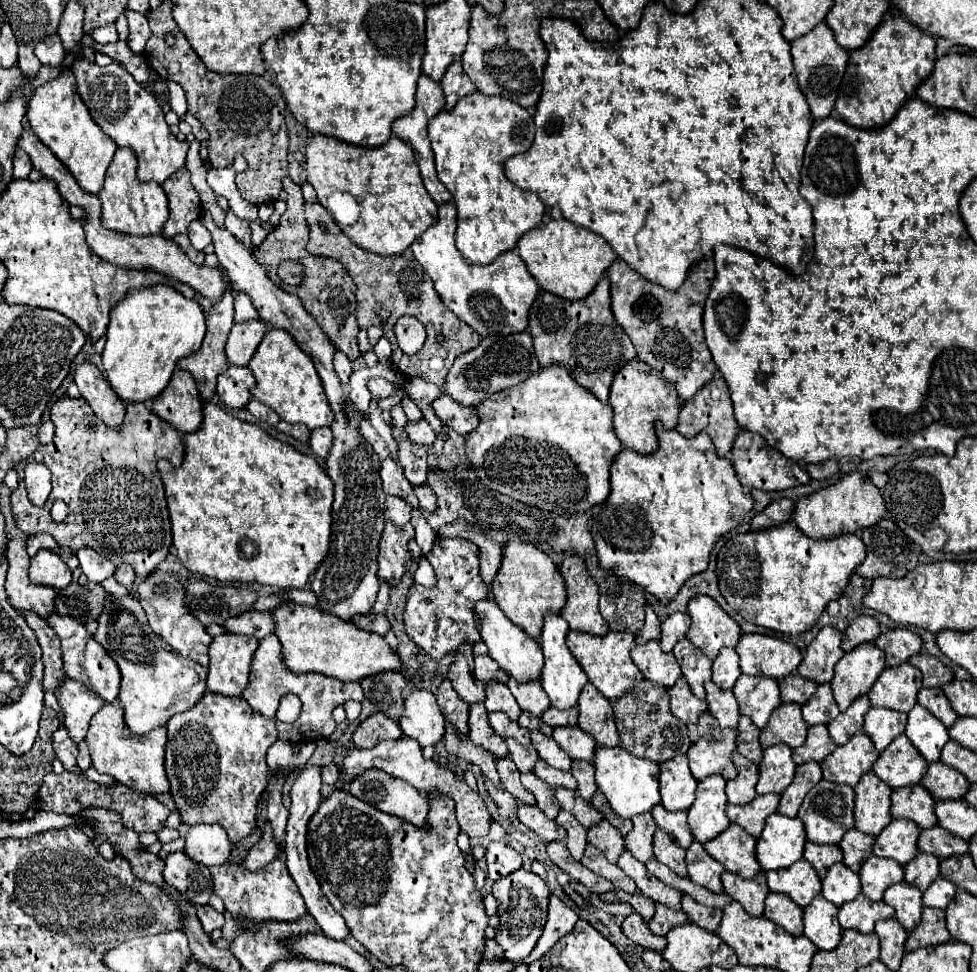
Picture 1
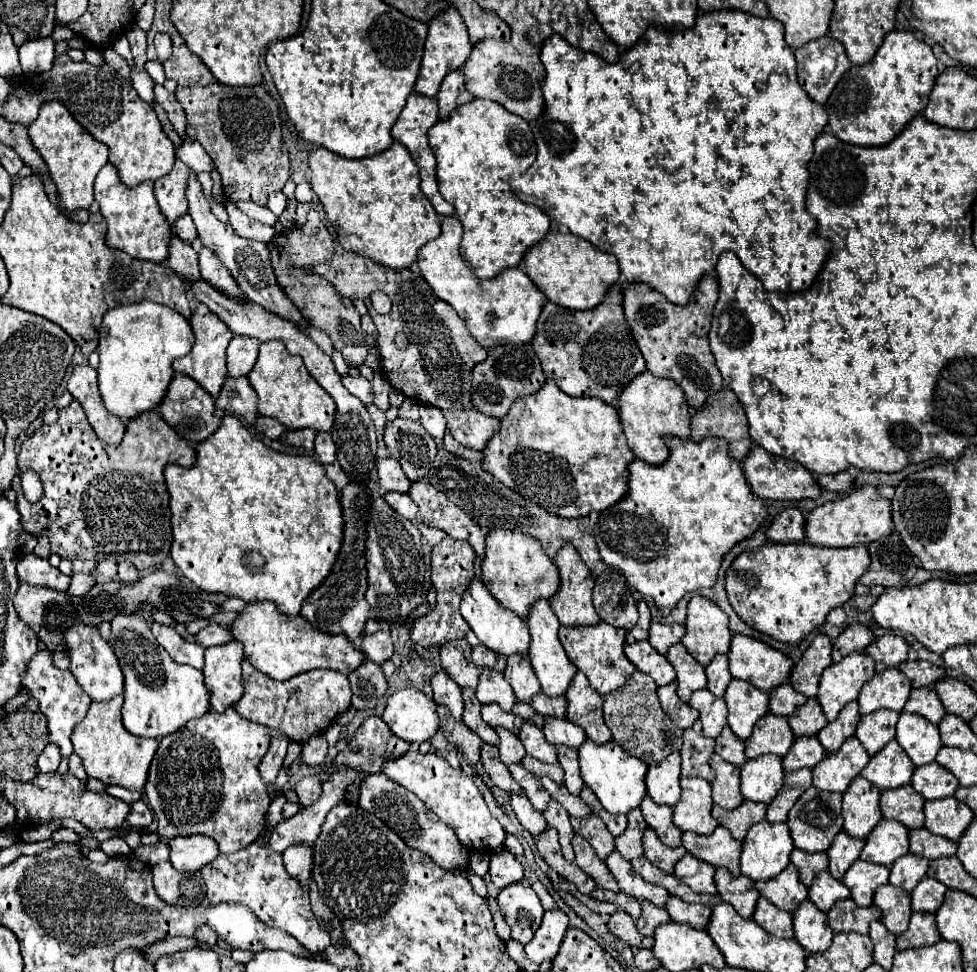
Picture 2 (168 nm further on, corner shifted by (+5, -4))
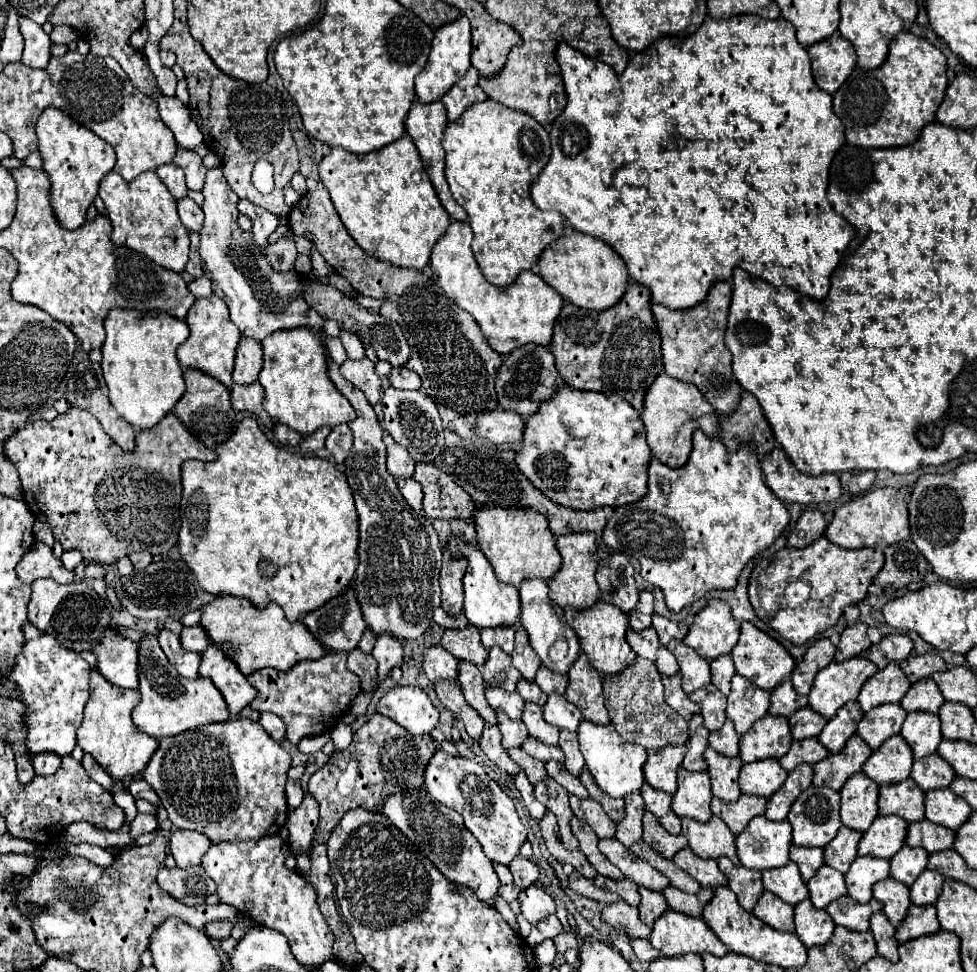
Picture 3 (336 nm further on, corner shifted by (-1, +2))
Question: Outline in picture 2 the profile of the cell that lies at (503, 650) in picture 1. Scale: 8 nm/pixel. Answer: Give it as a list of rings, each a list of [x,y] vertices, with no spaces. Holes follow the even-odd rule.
[[[473,579],[473,583],[465,589],[463,601],[461,601],[461,615],[465,617],[471,631],[479,637],[479,641],[487,649],[491,649],[491,651],[495,651],[503,657],[511,657],[511,655],[517,655],[517,653],[527,655],[529,643],[531,643],[527,621],[517,617],[509,609],[503,609],[479,579]]]

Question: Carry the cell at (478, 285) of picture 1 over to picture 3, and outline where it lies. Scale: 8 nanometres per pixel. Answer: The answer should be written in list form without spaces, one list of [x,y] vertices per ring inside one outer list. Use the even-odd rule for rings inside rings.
[[[453,221],[447,227],[447,233],[435,245],[431,253],[431,269],[435,283],[451,297],[461,309],[465,309],[481,327],[487,343],[501,355],[511,353],[513,349],[535,343],[549,345],[553,337],[553,325],[561,313],[563,297],[551,289],[535,271],[525,271],[509,287],[495,287],[483,277],[473,251],[471,251],[473,231],[467,223]]]

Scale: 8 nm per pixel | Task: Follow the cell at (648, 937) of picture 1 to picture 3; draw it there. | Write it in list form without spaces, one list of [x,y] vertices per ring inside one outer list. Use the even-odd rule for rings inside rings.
[[[617,901],[617,903],[607,903],[601,911],[601,919],[605,923],[609,923],[615,929],[625,931],[629,937],[637,937],[637,939],[649,939],[651,935],[651,927],[647,927],[641,919],[639,919],[639,911],[637,907],[627,905],[625,901]]]

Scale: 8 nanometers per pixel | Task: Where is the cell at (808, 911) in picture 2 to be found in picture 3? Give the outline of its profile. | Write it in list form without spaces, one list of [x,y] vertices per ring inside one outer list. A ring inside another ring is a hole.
[[[809,899],[795,905],[795,933],[805,947],[827,943],[833,929],[833,919],[823,909],[815,909]]]

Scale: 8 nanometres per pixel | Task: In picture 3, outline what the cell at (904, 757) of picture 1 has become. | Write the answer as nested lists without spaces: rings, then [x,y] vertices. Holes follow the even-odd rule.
[[[901,735],[889,737],[863,765],[863,773],[875,783],[901,783],[909,777],[913,765],[911,747],[903,741]]]

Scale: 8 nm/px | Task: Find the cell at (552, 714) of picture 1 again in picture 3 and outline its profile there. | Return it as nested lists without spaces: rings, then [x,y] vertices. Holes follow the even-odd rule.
[[[541,667],[535,677],[535,683],[541,687],[541,691],[545,695],[551,695],[551,693],[563,695],[567,689],[567,675],[565,673],[551,673],[551,669]]]

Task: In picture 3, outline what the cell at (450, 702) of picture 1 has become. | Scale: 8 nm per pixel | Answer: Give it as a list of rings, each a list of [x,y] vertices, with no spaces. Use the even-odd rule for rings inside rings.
[[[431,645],[423,655],[423,669],[431,681],[437,681],[437,679],[457,681],[457,673],[459,673],[457,665],[459,665],[459,659],[453,657],[441,645]]]

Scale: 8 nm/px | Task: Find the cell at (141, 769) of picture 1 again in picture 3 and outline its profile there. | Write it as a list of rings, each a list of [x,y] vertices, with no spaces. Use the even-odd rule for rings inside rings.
[[[91,669],[91,679],[89,679],[89,701],[85,705],[85,719],[81,727],[77,729],[77,745],[95,757],[95,761],[115,779],[123,779],[125,775],[137,775],[139,771],[145,769],[147,761],[159,747],[157,739],[151,735],[143,733],[141,729],[135,727],[131,719],[133,707],[139,703],[139,691],[123,689],[117,685],[111,685],[97,669]]]

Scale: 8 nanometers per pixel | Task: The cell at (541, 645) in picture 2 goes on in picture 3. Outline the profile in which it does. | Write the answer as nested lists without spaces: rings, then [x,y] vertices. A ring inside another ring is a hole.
[[[527,579],[519,587],[519,599],[521,599],[521,625],[529,633],[531,647],[543,661],[543,665],[555,673],[567,673],[569,667],[575,663],[575,657],[581,651],[577,633],[567,625],[563,609],[555,605],[549,599],[549,587],[543,579]]]

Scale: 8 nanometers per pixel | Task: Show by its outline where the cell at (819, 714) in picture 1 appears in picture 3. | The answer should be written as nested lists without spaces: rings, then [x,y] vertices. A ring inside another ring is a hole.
[[[805,707],[799,709],[797,713],[793,713],[789,717],[789,727],[791,727],[791,735],[793,739],[809,739],[809,737],[817,737],[823,727],[825,727],[827,719],[823,719],[819,713],[815,713],[813,709]]]

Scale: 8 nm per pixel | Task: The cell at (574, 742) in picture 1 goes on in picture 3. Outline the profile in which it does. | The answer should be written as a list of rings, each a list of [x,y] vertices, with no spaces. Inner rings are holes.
[[[557,693],[549,695],[543,707],[543,715],[547,723],[557,725],[559,729],[569,729],[569,731],[577,731],[579,723],[583,721],[581,711],[575,705],[571,705],[565,697],[559,697]]]

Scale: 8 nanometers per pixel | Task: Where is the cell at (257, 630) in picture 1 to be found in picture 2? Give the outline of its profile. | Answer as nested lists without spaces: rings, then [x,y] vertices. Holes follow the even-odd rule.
[[[209,623],[209,627],[205,627],[205,629],[201,629],[197,633],[197,643],[201,643],[203,647],[223,645],[223,643],[229,643],[231,639],[233,639],[231,625],[215,625],[215,623]]]

